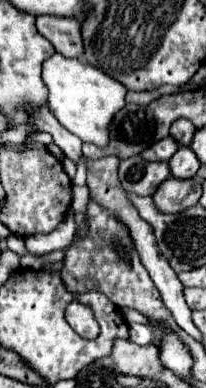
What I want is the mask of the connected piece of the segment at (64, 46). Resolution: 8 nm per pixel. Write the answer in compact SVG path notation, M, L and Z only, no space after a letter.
M37 16L37 30L55 46L59 54L67 58L79 58L83 54L79 20L59 16Z

